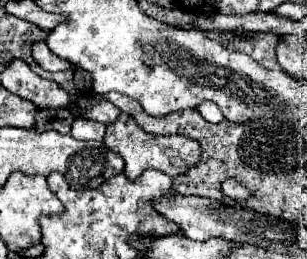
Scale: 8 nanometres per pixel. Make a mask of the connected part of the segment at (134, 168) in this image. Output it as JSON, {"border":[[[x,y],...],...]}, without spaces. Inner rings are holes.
{"border":[[[120,114],[118,120],[114,124],[106,126],[106,136],[104,136],[104,144],[120,154],[126,162],[124,166],[124,174],[130,180],[136,180],[144,170],[152,168],[152,170],[160,170],[170,177],[176,177],[180,174],[186,174],[188,168],[196,166],[200,160],[200,144],[196,140],[184,138],[184,136],[152,136],[146,134],[136,122],[134,118],[130,118],[128,114]]]}

